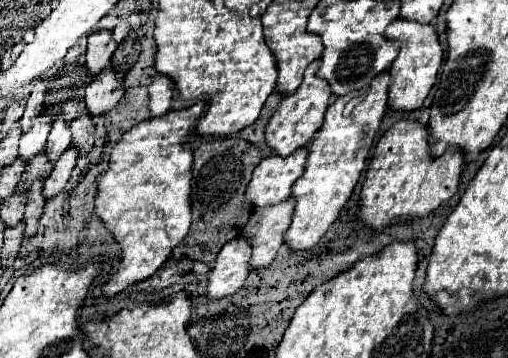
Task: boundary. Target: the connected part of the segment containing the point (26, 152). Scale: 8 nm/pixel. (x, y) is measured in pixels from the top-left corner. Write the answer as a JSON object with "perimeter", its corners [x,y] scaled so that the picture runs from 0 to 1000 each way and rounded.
{"perimeter":[[[75,327],[67,338],[67,349],[43,377],[43,388],[39,388],[39,433],[47,439],[47,450],[59,450],[91,405],[98,349],[102,349],[98,332]]]}

